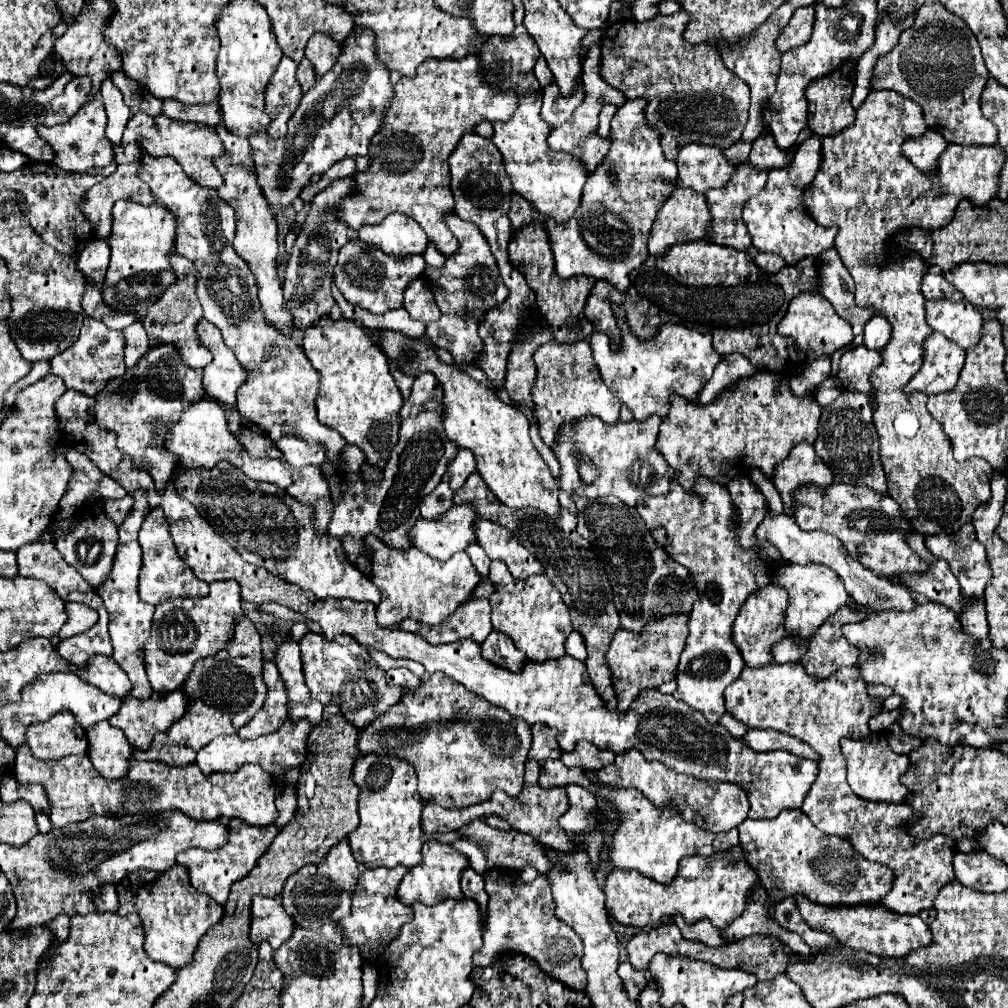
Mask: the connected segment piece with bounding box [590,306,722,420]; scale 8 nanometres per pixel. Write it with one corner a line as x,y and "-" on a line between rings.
616,306
618,324
622,330
622,350
612,352
610,340
604,332
592,334
592,350
594,360
600,368
600,374
608,388
616,392
624,406
634,412
636,420
646,420
652,414
664,418
670,410
670,396
676,392
688,402
696,402
700,388
710,380
714,368
722,360
722,356
712,348
712,336
692,332
688,328
680,328
676,324
660,326
660,332
650,342
640,342
628,328
624,320
624,312

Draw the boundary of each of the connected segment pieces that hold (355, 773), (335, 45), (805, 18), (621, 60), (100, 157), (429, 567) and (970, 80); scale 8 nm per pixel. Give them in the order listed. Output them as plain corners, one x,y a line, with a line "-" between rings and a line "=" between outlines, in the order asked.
368,754
360,756
352,770
352,780
360,788
358,798
358,814
360,826
348,834
350,848
358,864
366,868
396,868
406,866
414,868
420,864
420,848
426,840
434,838
422,832
420,828
420,814
424,808
424,800
416,790
416,772
412,764
394,758
394,756
380,756
=
314,34
306,46
306,58
314,64
318,78
324,76
340,56
340,42
328,34
=
806,6
806,8
798,8
792,16
792,20
788,22
788,26
780,32
776,44
780,52
788,52
792,48
798,48
802,44
806,44
812,36
812,24
814,24
814,8
=
680,10
672,16
654,16
646,22
622,20
608,26
608,30
602,34
602,78
620,92
624,92
626,98
646,96
650,100
646,108
646,120
650,126
656,126
660,130
660,142
668,160
676,160
678,150
690,142
726,150
742,138
742,130
748,122
750,88
736,74
728,72
716,48
708,43
686,44
684,28
688,26
688,20
688,12
=
94,98
90,102
86,102
66,124
60,126
42,126
40,124
40,136
52,144
56,158
54,164
58,168
64,168
68,172
84,172
88,168
104,168
108,164
112,164
114,160
114,150
112,144
108,142
108,138
104,136
104,128
106,128
106,110
100,98
=
366,536
364,544
374,552
372,582
382,592
382,600
376,606
376,622
380,626
398,628
404,618
414,618
428,626
444,624
444,620
448,620
448,616
472,594
476,582
480,582
480,574
474,570
466,552
456,552
450,560
440,562
424,556
418,548
406,552
392,550
376,536
=
934,2
924,4
916,14
914,26
900,34
896,48
876,60
872,90
896,90
920,104
928,126
942,132
950,144
994,146
996,126
980,110
980,94
988,78
976,36
962,18

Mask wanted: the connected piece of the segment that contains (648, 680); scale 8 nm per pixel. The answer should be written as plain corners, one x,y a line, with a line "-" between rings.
686,614
666,616
656,622
650,622
640,636
626,632
624,628
616,630
606,658
612,670
614,690
618,696
618,710
628,710
644,688
656,688
662,682
676,678
678,660
686,646
686,638
688,638
688,616

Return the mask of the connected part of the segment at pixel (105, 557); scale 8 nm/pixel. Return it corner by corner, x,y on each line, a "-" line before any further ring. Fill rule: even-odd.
92,500
80,512
80,520
70,528
70,532
62,538
56,538
54,544
64,556
64,560
72,564
92,588
98,588
112,570
112,562
114,562
116,546
118,546
118,526
104,514
102,502

